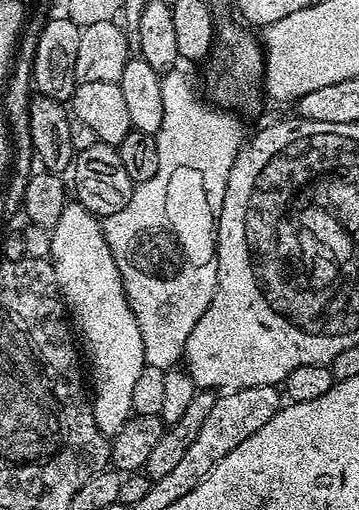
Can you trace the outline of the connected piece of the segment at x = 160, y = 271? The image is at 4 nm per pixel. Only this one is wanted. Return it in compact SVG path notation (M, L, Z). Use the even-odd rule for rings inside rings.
M170 69L164 74L161 75L161 88L163 89L163 125L159 129L159 133L157 136L157 144L159 145L159 153L161 154L161 164L159 165L159 169L155 169L155 177L151 177L151 181L147 181L146 183L136 184L133 196L131 197L131 201L128 202L127 207L119 211L119 213L115 213L113 216L107 216L103 219L103 230L105 233L105 240L107 241L107 245L111 251L111 257L115 259L115 265L119 271L119 277L121 278L122 285L125 286L125 296L127 297L127 301L129 302L129 308L133 310L133 317L137 322L139 327L139 333L142 337L143 349L145 350L145 362L148 366L151 367L160 367L162 369L169 369L174 366L173 363L182 358L185 353L185 346L187 345L187 337L191 337L191 329L195 329L195 325L199 321L199 317L203 317L203 313L206 309L211 305L211 301L213 300L214 293L217 292L217 217L220 211L223 209L223 197L225 196L225 190L227 189L227 177L229 176L229 170L231 169L231 165L235 161L235 157L237 156L237 152L241 150L243 146L243 138L241 139L241 123L239 120L233 116L233 113L230 113L225 109L218 109L216 106L208 105L209 107L204 107L203 104L197 103L197 95L193 92L193 87L189 84L189 79L185 75L176 75L176 70Z

